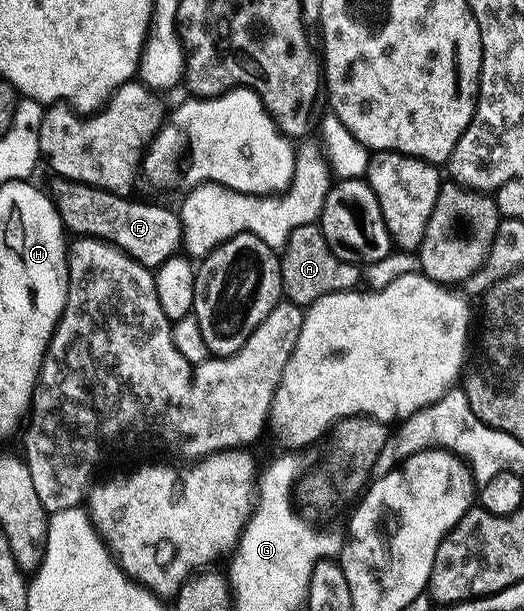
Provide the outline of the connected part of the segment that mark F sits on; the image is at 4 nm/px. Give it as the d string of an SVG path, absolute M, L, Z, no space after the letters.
M54 177L52 181L51 197L61 213L61 224L70 235L110 242L140 266L150 268L163 265L182 249L181 216L176 209L136 202L133 196L112 194L96 186L70 182L68 178Z

